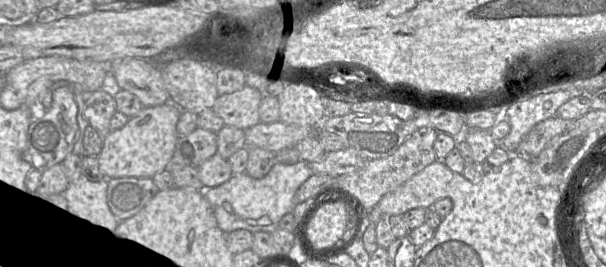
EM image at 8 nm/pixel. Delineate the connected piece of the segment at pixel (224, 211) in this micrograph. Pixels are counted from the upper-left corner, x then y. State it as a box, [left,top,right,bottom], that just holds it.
[204,160,313,234]

